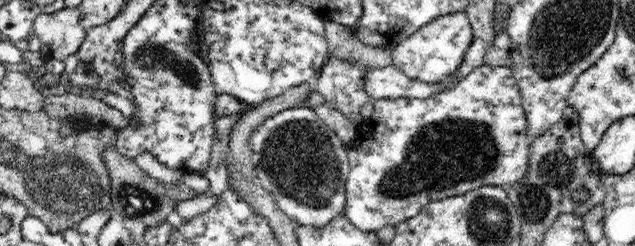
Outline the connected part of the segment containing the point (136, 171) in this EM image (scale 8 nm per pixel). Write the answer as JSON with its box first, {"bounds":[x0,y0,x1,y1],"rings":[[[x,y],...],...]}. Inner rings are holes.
{"bounds":[103,150,197,228],"rings":[[[106,150],[103,157],[107,162],[110,177],[110,208],[123,218],[140,221],[149,228],[156,227],[175,216],[177,203],[197,196],[196,192],[182,181],[163,184],[155,180],[136,161],[120,155],[116,150]]]}

